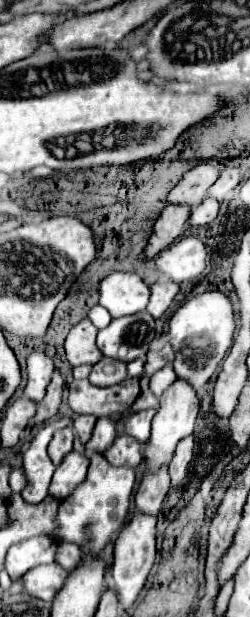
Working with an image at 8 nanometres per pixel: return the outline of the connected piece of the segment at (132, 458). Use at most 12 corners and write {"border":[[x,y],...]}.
{"border":[[118,435],[104,457],[116,467],[136,467],[142,445]]}

